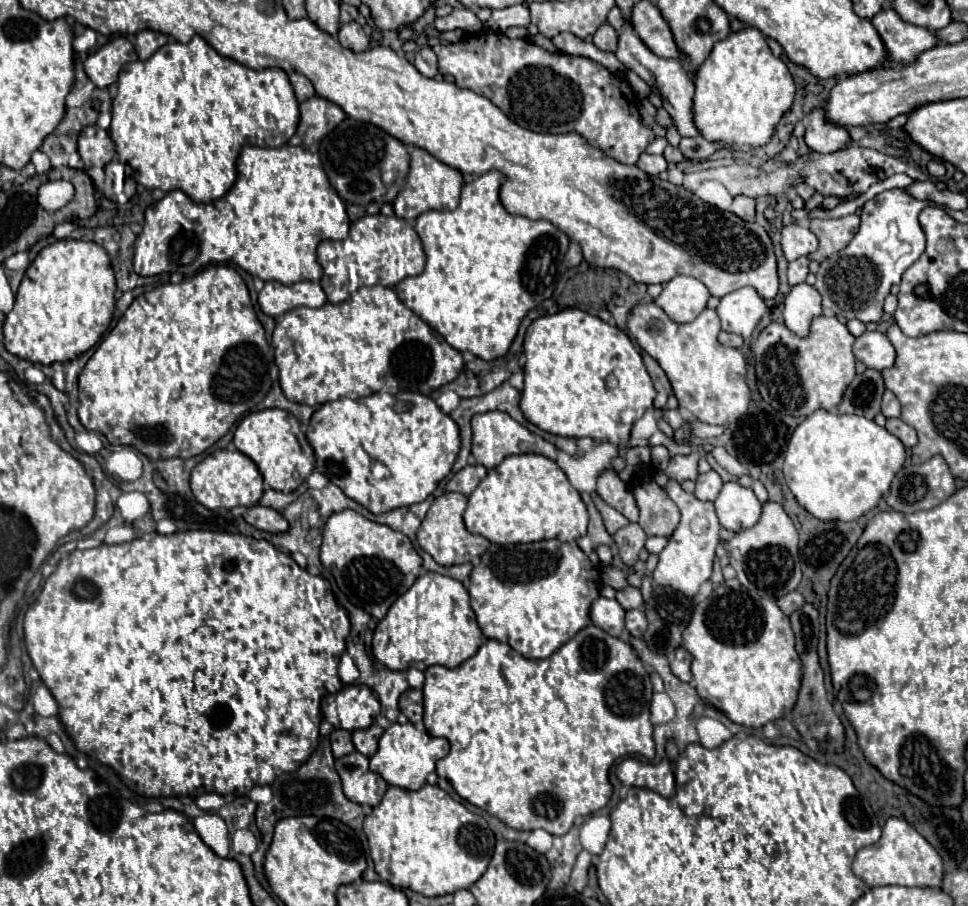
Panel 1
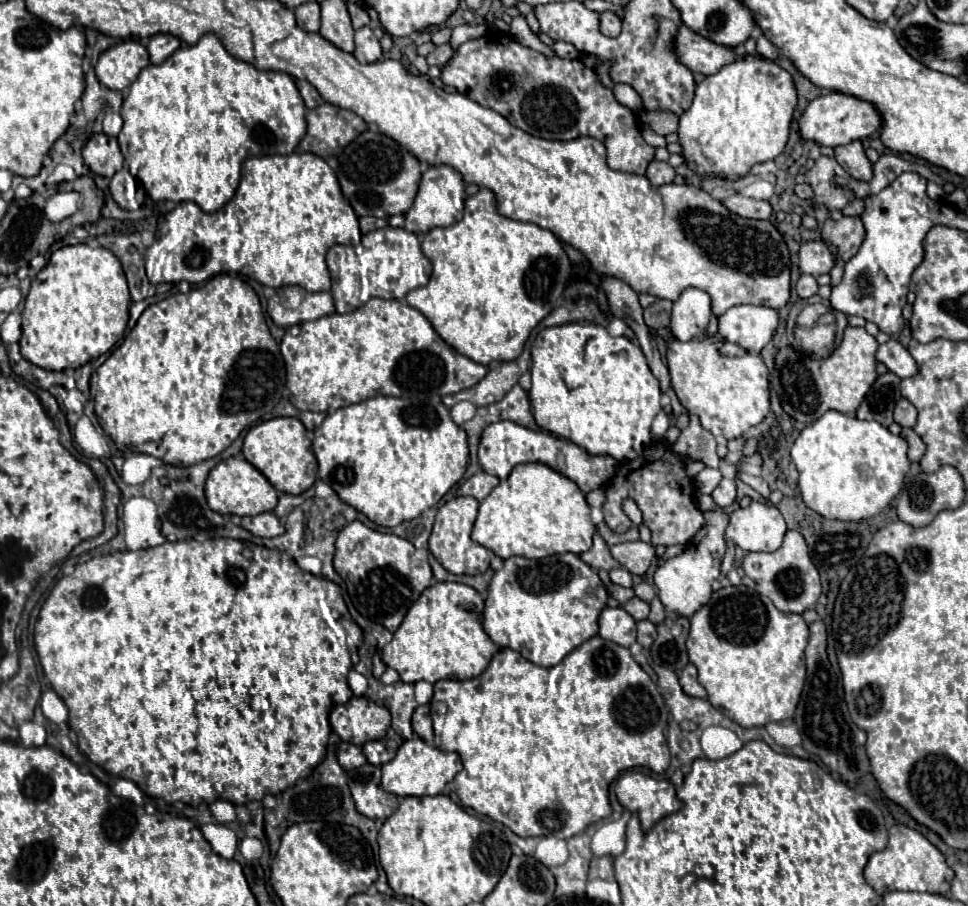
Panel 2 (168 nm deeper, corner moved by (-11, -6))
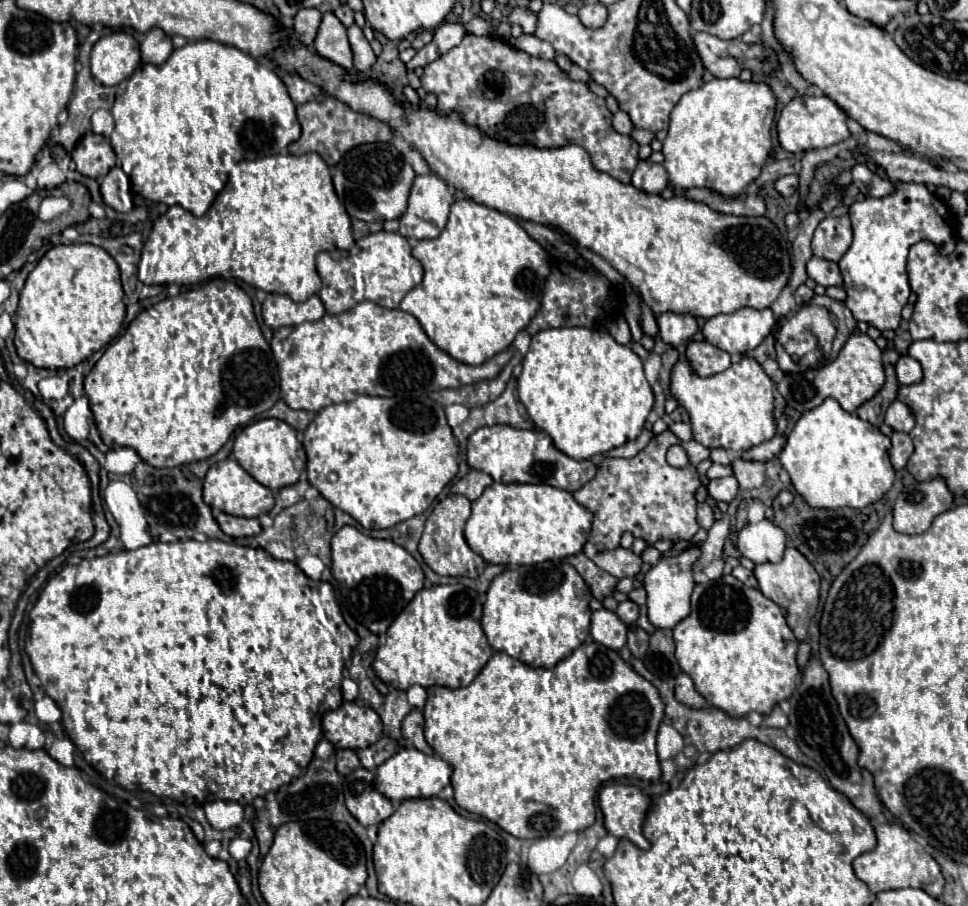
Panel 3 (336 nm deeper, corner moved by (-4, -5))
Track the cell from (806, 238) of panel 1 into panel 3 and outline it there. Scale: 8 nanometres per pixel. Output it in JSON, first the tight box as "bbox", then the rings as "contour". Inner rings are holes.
{"bbox":[806,257,842,287],"contour":[[[812,257],[806,263],[806,271],[808,271],[808,277],[814,279],[822,287],[842,285],[842,277],[840,277],[838,265],[834,261],[822,261],[820,257]]]}

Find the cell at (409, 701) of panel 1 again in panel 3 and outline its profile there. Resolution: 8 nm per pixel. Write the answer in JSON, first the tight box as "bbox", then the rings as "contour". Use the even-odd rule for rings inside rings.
{"bbox":[402,709,432,755],"contour":[[[418,709],[410,711],[404,717],[404,721],[402,721],[402,735],[406,739],[410,739],[416,749],[420,749],[420,751],[424,751],[428,755],[432,753],[432,747],[424,739],[424,717],[422,717],[422,713]]]}

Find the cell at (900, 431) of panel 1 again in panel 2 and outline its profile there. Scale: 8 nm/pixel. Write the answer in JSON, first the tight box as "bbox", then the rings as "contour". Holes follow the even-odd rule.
{"bbox":[901,428,925,462],"contour":[[[903,428],[901,436],[903,436],[903,438],[907,440],[907,444],[909,444],[909,452],[907,452],[909,462],[919,462],[921,456],[925,454],[925,444],[923,444],[923,440],[921,440],[911,428]]]}

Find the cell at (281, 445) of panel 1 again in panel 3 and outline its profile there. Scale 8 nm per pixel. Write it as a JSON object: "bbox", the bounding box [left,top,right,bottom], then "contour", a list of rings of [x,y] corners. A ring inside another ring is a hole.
{"bbox":[232,419,306,489],"contour":[[[260,419],[260,421],[254,421],[254,423],[246,425],[234,439],[232,455],[258,483],[262,483],[268,489],[282,489],[282,487],[294,485],[294,483],[300,481],[300,475],[306,471],[306,453],[304,453],[302,443],[298,441],[296,429],[290,427],[288,423],[280,421],[280,419]]]}

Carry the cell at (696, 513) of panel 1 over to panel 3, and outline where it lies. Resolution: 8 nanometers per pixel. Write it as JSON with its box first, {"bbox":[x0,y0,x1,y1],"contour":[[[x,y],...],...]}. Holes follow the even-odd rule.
{"bbox":[644,543,702,629],"contour":[[[692,543],[690,547],[686,547],[676,557],[674,555],[662,557],[646,573],[646,577],[644,577],[644,589],[648,593],[646,605],[648,605],[648,617],[654,623],[654,627],[672,629],[678,621],[682,621],[684,617],[690,615],[690,597],[692,597],[692,591],[694,591],[694,585],[696,585],[692,573],[694,573],[694,563],[698,561],[700,555],[702,555],[700,545]]]}

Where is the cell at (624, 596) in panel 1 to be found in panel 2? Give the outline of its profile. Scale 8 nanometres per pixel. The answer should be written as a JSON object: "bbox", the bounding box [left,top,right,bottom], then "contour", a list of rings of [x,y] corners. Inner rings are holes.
{"bbox":[623,598,649,620],"contour":[[[631,598],[625,606],[623,606],[631,616],[633,616],[633,620],[645,620],[647,616],[649,616],[649,604],[647,602],[643,602],[641,598]]]}

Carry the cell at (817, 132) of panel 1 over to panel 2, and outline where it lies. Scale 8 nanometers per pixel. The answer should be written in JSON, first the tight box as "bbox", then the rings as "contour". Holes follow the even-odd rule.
{"bbox":[835,140,873,182],"contour":[[[859,140],[857,142],[851,142],[851,144],[845,144],[845,146],[837,146],[835,148],[835,158],[837,158],[837,162],[841,162],[841,166],[853,178],[865,180],[865,182],[869,182],[873,178],[871,162],[867,160],[865,150],[863,150],[863,144]]]}

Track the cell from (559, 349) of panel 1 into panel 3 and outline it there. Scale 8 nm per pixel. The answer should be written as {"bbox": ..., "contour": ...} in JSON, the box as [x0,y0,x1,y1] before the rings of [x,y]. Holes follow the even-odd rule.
{"bbox":[518,327,654,461],"contour":[[[588,327],[546,329],[532,337],[518,377],[518,399],[534,425],[546,431],[554,445],[576,461],[634,441],[642,433],[646,417],[654,407],[654,393],[646,381],[640,357],[628,345],[616,343],[610,333]]]}

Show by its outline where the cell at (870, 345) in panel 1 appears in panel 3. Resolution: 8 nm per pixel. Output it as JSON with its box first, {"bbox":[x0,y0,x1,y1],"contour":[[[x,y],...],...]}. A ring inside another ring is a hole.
{"bbox":[896,355,922,385],"contour":[[[902,355],[896,365],[896,375],[898,375],[898,381],[902,385],[910,385],[910,383],[918,383],[922,379],[922,367],[916,359],[912,359],[910,355]]]}

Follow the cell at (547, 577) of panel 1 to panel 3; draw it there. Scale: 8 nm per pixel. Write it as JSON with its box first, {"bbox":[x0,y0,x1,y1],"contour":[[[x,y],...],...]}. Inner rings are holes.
{"bbox":[482,561,592,667],"contour":[[[544,561],[538,565],[518,565],[508,567],[500,575],[496,575],[486,591],[486,603],[482,611],[482,629],[488,637],[488,643],[494,651],[504,651],[514,659],[530,667],[554,667],[560,659],[568,657],[578,645],[582,645],[588,637],[590,629],[590,601],[592,593],[582,575],[564,561]]]}

